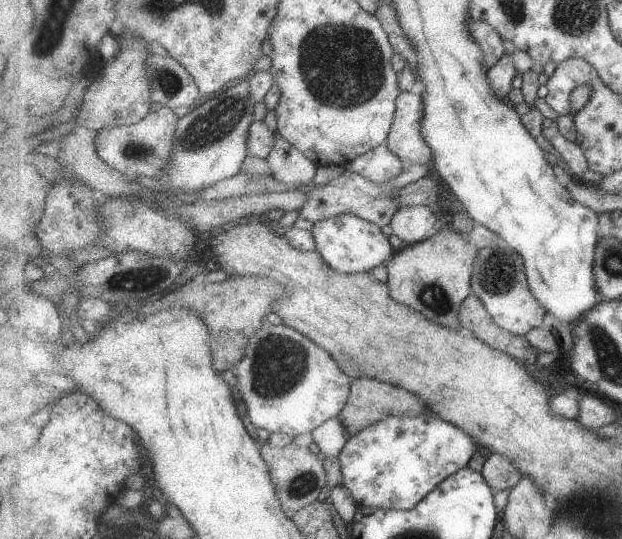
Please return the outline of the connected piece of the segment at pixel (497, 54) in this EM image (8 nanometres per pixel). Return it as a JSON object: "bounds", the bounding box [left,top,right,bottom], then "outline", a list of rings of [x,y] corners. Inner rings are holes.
{"bounds":[468,20,504,69],"outline":[[[473,20],[468,21],[470,25],[470,37],[480,45],[480,49],[484,51],[484,67],[490,69],[504,57],[504,39],[500,37],[500,33],[486,21]]]}

